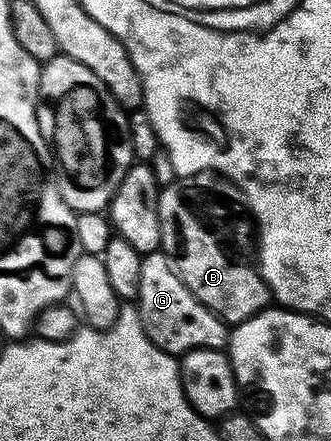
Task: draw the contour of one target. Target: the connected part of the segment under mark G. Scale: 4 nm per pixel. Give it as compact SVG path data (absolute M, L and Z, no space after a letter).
M160 249L152 251L150 255L142 258L141 264L143 269L139 272L139 297L135 300L135 306L147 337L160 351L180 357L191 349L221 349L228 344L230 328L218 315L211 313L211 309L204 307L191 293L191 289L187 289L187 285L183 285L183 281L173 270L173 262L166 257L164 251Z

